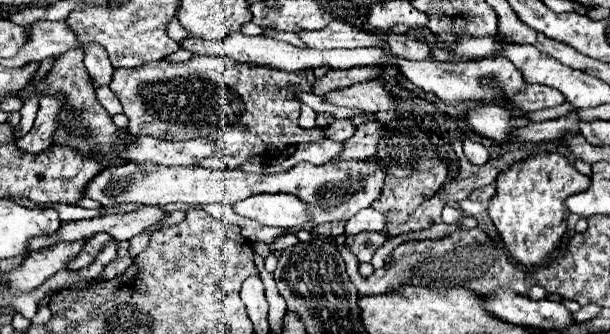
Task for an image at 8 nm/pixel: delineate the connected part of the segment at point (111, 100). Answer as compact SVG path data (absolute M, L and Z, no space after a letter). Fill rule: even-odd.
M99 86L99 88L95 88L95 92L97 92L97 100L99 100L99 104L101 104L111 116L123 112L123 110L121 110L121 102L117 100L117 96L111 92L109 86Z

